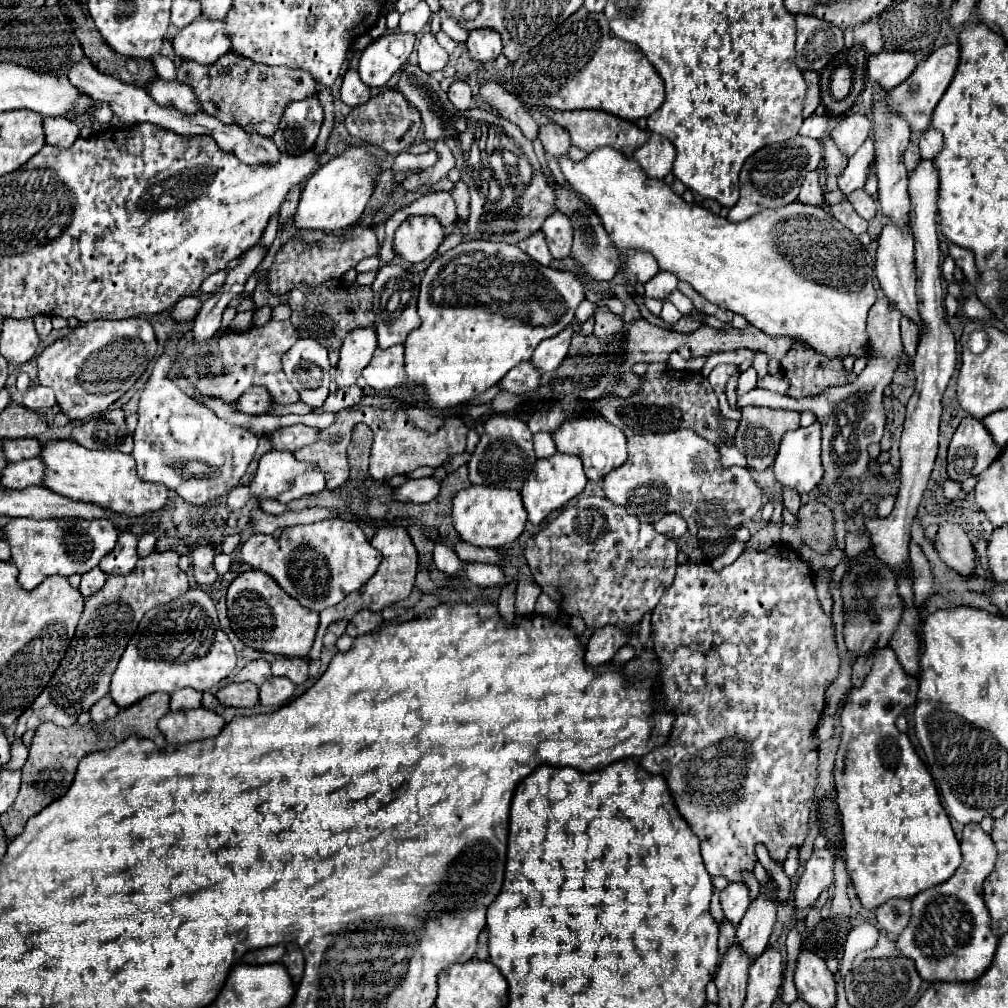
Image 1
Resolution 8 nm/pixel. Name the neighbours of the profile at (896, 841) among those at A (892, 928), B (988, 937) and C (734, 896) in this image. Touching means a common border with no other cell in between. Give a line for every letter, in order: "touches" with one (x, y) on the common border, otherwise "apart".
A: touches (891, 900)
B: touches (948, 878)
C: apart

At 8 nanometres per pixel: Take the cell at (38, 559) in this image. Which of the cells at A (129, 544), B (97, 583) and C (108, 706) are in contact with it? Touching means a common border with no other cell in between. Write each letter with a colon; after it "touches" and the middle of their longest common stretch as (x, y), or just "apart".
A: touches (111, 551)
B: touches (90, 570)
C: apart

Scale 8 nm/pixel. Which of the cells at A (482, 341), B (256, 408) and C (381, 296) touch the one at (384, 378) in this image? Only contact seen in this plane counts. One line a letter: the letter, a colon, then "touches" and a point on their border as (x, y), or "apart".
A: touches (404, 364)
B: apart
C: touches (390, 346)

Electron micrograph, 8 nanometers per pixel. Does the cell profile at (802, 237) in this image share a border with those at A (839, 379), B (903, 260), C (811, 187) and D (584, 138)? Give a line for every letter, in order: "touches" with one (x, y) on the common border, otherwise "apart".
A: touches (816, 352)
B: touches (874, 270)
C: touches (808, 204)
D: touches (612, 148)

